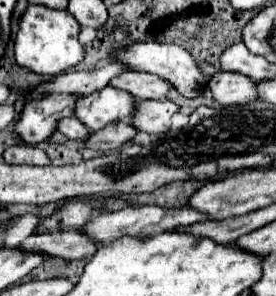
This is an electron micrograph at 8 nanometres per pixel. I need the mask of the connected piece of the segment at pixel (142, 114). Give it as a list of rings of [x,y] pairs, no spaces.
[[[138,100],[138,112],[130,118],[130,124],[138,128],[138,132],[162,134],[170,130],[170,118],[178,112],[178,106],[170,100]]]

